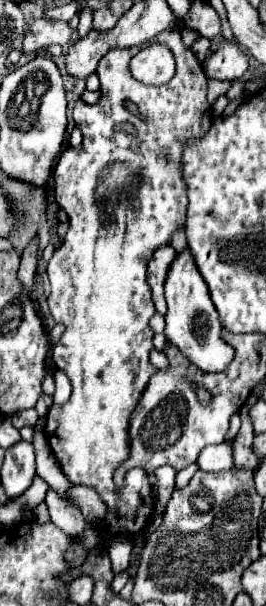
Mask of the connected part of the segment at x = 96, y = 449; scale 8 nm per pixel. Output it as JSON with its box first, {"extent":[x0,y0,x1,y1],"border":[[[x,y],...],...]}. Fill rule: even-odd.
{"extent":[44,29,212,545],"border":[[[168,29],[156,35],[152,43],[166,43],[176,57],[176,75],[172,81],[160,87],[144,85],[130,75],[130,59],[148,43],[128,49],[110,49],[98,65],[100,71],[100,101],[96,105],[86,105],[82,101],[74,107],[76,127],[82,131],[82,143],[78,147],[64,149],[54,167],[54,195],[58,205],[70,217],[70,229],[66,233],[64,243],[54,251],[48,263],[48,277],[52,285],[52,293],[48,297],[50,311],[56,323],[66,325],[66,333],[56,343],[52,351],[52,359],[58,369],[64,369],[72,381],[72,395],[64,405],[52,405],[46,415],[44,433],[56,455],[62,473],[74,485],[86,485],[96,489],[102,501],[108,507],[106,515],[106,531],[102,535],[102,543],[108,545],[118,537],[126,537],[132,541],[136,535],[144,531],[152,513],[154,513],[154,497],[148,474],[140,467],[131,469],[125,477],[125,486],[114,492],[112,475],[130,455],[128,447],[128,421],[140,395],[154,375],[156,367],[150,363],[148,353],[152,349],[152,329],[148,327],[150,317],[156,313],[150,286],[146,281],[146,265],[152,257],[152,251],[170,241],[176,229],[184,227],[186,221],[186,183],[182,177],[182,151],[192,139],[202,139],[210,125],[212,115],[206,101],[208,79],[202,71],[200,61],[194,57],[192,49],[184,47],[182,35],[178,29]],[[120,123],[130,123],[132,133],[120,129]],[[114,163],[130,163],[134,165],[134,185],[122,187],[116,191],[108,191],[104,201],[98,199],[96,187],[102,179],[102,173],[110,169]]]}

